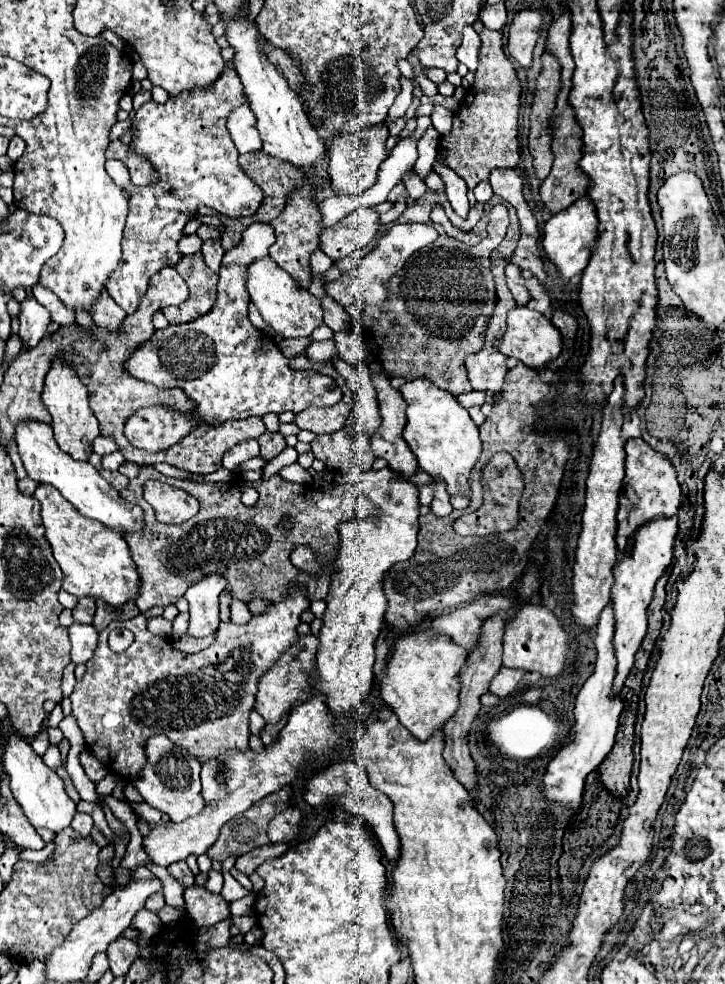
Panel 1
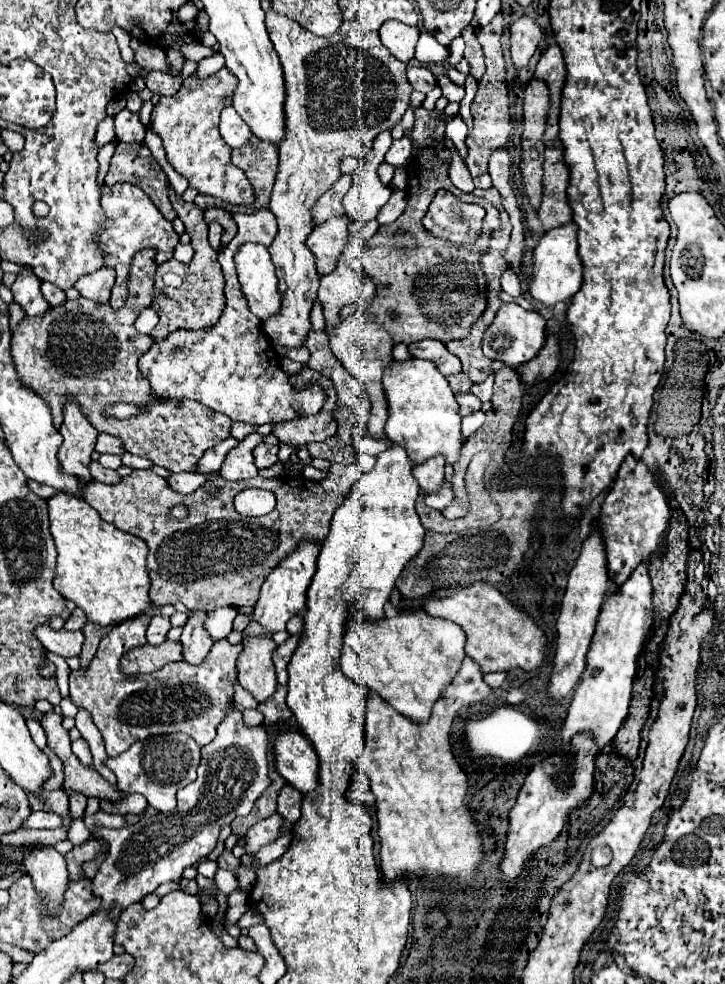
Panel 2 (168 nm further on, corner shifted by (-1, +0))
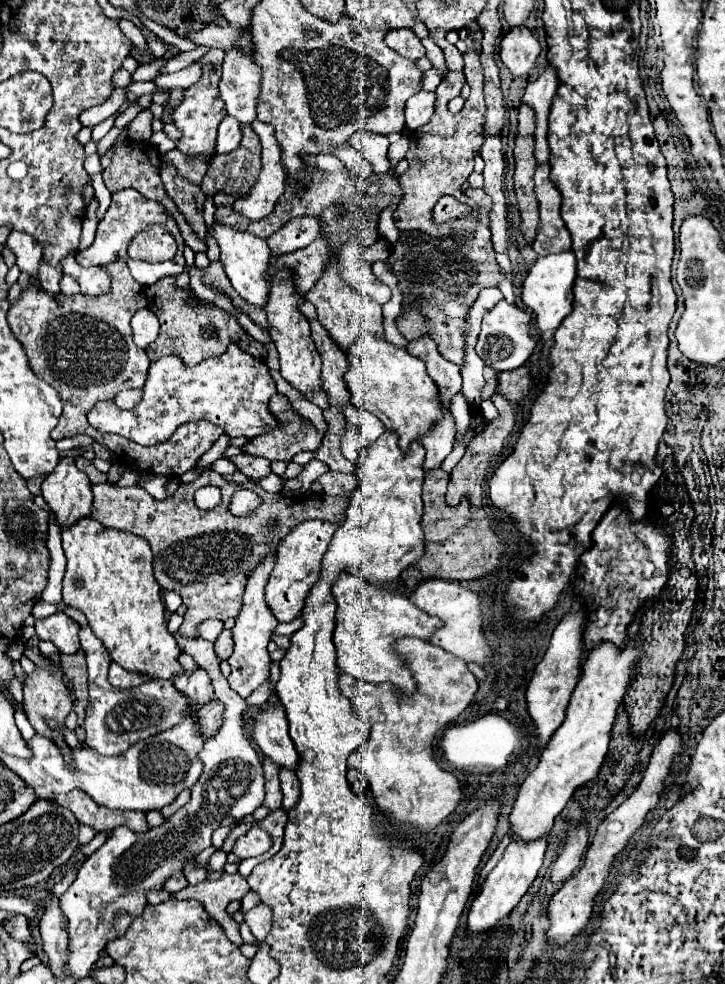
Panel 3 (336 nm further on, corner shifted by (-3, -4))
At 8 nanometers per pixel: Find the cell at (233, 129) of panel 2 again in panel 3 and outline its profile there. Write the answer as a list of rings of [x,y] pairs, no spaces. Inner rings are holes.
[[[226,116],[218,126],[218,138],[216,138],[216,154],[226,154],[238,148],[240,144],[240,124],[232,116]]]

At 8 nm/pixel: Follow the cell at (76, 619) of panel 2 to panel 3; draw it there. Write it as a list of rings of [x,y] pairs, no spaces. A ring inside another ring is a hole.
[[[62,610],[44,620],[36,620],[34,630],[40,640],[50,640],[60,650],[60,654],[76,654],[80,650],[78,642],[80,626],[72,618],[68,618]]]

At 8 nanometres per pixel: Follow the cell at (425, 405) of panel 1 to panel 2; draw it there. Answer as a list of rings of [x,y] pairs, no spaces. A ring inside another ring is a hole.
[[[412,358],[406,364],[392,364],[384,370],[384,390],[388,398],[386,436],[406,448],[414,464],[424,464],[432,456],[444,456],[446,464],[454,466],[466,444],[462,436],[462,414],[448,386],[448,380],[428,360]]]

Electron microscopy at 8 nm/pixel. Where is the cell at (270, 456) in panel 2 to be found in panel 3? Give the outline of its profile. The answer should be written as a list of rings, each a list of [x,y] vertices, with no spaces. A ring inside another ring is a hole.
[[[238,454],[238,456],[232,456],[230,462],[236,466],[238,472],[242,472],[244,476],[248,476],[252,480],[260,480],[260,478],[270,474],[270,462],[266,458],[256,458],[250,454]]]

